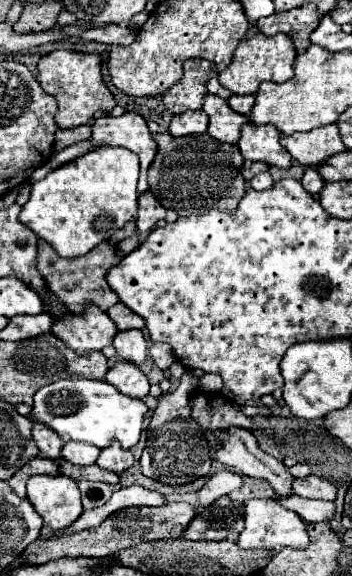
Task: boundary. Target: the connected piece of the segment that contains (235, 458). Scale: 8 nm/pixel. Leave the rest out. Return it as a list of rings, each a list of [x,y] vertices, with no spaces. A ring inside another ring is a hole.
[[[229,429],[229,431],[217,431],[211,435],[213,437],[213,457],[223,463],[223,465],[229,465],[233,467],[239,475],[249,475],[249,477],[259,477],[259,479],[267,479],[269,485],[273,487],[273,491],[279,495],[279,497],[289,497],[293,495],[293,489],[291,489],[291,483],[293,483],[293,475],[289,475],[287,467],[283,463],[279,463],[275,457],[271,455],[265,455],[257,443],[257,437],[251,433],[251,431],[245,431],[245,429]],[[215,439],[221,439],[221,443],[217,445]]]

